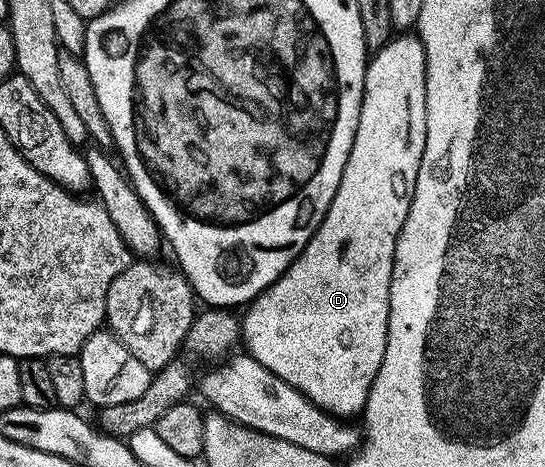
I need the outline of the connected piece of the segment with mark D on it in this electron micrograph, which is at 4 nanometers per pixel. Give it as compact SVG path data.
M399 35L370 58L355 146L349 155L341 187L313 239L275 284L246 310L242 340L257 363L301 392L334 418L349 419L364 412L373 383L385 363L391 288L397 243L409 219L417 175L427 146L427 56L418 36Z

